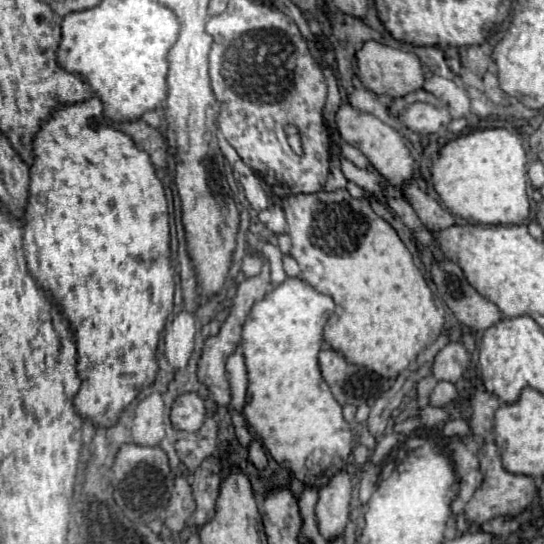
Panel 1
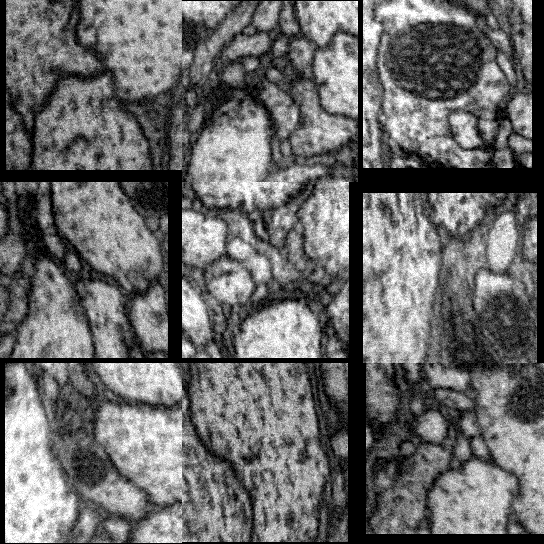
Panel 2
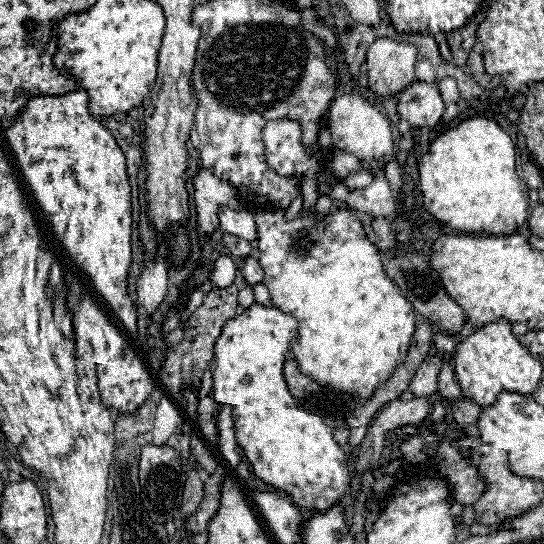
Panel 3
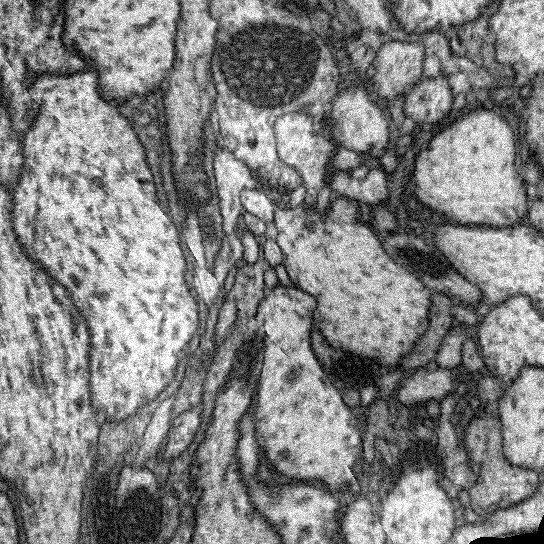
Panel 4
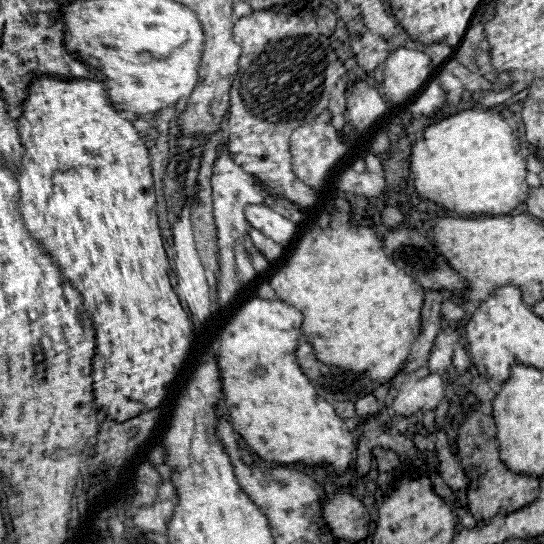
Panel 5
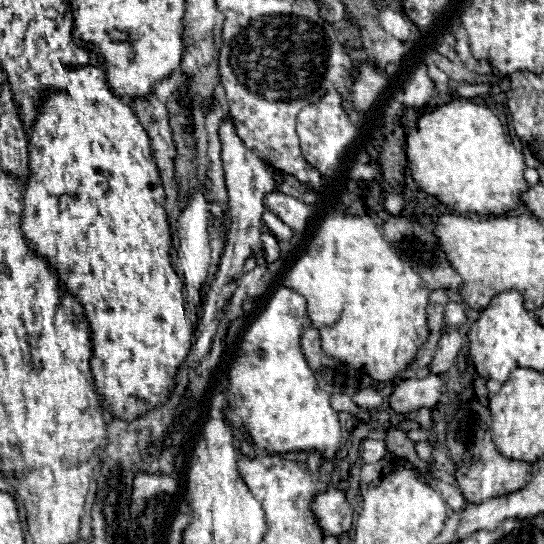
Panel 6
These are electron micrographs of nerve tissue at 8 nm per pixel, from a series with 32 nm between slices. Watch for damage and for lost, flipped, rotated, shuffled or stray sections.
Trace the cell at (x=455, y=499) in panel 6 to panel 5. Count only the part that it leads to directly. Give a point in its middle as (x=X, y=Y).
(x=465, y=517)

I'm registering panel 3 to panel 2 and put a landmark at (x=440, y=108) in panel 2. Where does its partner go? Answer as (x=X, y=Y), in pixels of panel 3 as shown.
(x=256, y=123)

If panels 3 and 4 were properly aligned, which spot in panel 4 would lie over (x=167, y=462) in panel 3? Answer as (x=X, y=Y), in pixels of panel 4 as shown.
(x=146, y=486)

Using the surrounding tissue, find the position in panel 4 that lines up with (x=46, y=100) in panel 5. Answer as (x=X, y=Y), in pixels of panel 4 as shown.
(x=42, y=93)

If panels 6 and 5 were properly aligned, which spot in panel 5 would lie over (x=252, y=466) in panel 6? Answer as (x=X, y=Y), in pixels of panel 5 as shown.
(x=254, y=478)

